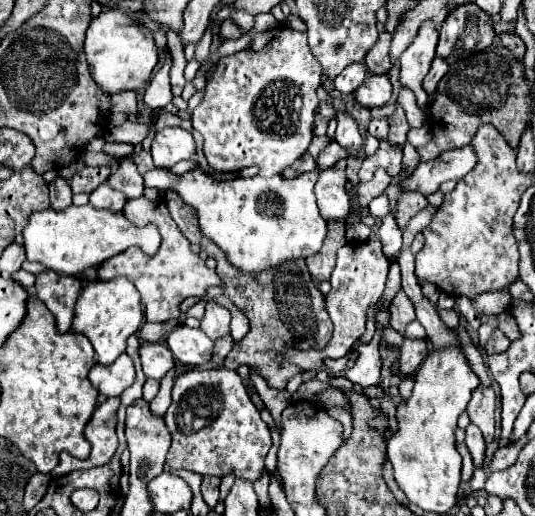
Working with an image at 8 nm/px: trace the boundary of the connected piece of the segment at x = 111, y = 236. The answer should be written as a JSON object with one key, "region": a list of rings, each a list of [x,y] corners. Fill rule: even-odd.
{"region":[[[101,184],[91,192],[91,204],[85,206],[69,206],[63,212],[43,210],[35,212],[29,218],[27,228],[23,230],[27,260],[41,262],[49,270],[57,274],[81,274],[91,266],[99,266],[103,260],[125,252],[131,246],[139,246],[147,256],[157,254],[161,246],[161,234],[155,224],[147,224],[143,228],[129,222],[121,210],[127,202],[127,196],[113,190],[111,186]],[[105,208],[105,210],[99,210]],[[113,210],[113,212],[111,212]]]}

